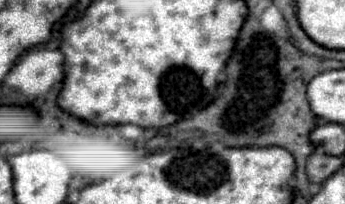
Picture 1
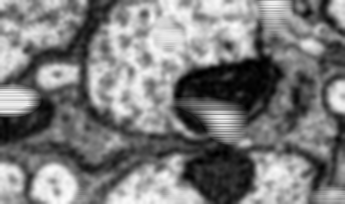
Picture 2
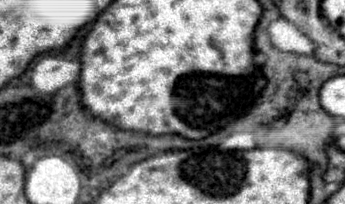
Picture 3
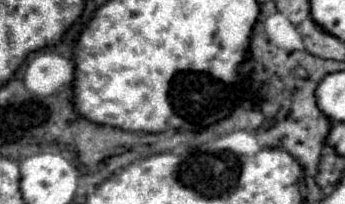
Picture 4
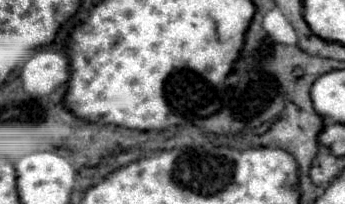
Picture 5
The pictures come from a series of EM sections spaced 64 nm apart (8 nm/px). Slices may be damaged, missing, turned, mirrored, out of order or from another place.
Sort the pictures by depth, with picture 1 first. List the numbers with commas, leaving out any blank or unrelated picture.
1, 5, 4, 3, 2

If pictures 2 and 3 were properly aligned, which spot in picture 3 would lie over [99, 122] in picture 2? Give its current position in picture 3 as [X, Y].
[98, 120]

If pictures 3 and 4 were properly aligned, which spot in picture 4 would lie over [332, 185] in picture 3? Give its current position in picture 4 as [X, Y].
[332, 188]

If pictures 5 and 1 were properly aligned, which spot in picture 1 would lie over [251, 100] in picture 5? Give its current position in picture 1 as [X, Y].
[251, 100]

